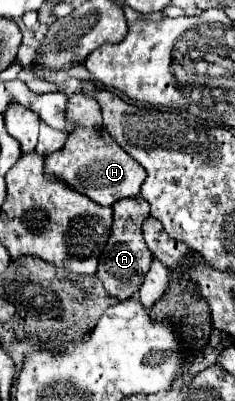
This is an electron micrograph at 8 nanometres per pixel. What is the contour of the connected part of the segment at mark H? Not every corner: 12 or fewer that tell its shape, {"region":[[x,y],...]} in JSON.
{"region":[[78,127],[44,157],[94,203],[136,197],[146,171],[104,127]]}

